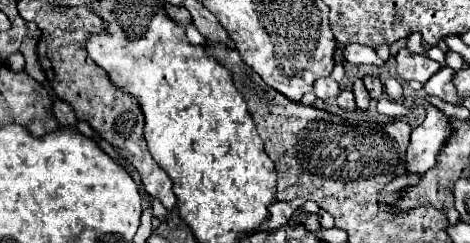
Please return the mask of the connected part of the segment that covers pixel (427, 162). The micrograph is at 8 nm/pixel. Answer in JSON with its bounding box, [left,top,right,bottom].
[406,106,454,176]

